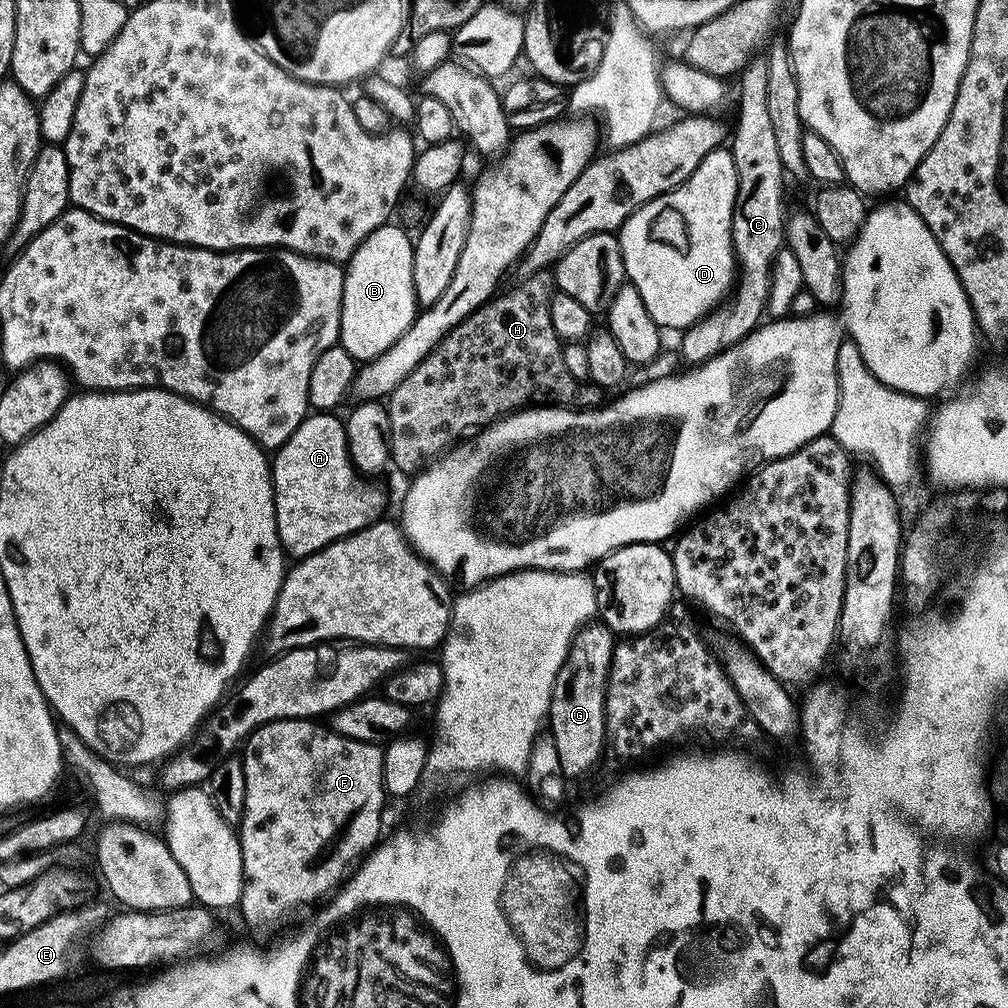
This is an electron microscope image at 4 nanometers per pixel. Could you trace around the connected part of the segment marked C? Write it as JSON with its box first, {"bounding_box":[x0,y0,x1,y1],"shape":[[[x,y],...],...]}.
{"bounding_box":[682,52,787,367],"shape":[[[764,52],[754,54],[749,63],[740,73],[740,112],[738,126],[732,136],[732,153],[735,165],[738,166],[739,190],[735,202],[735,214],[732,219],[732,241],[735,244],[737,263],[740,269],[738,283],[735,285],[733,296],[721,305],[711,315],[704,317],[694,327],[685,331],[682,342],[682,356],[685,365],[699,367],[706,361],[712,360],[720,353],[737,345],[761,325],[765,319],[769,295],[772,293],[772,265],[776,256],[783,251],[787,237],[787,211],[784,212],[784,180],[786,173],[778,150],[774,127],[768,109],[768,82],[770,81],[769,55]]]}

